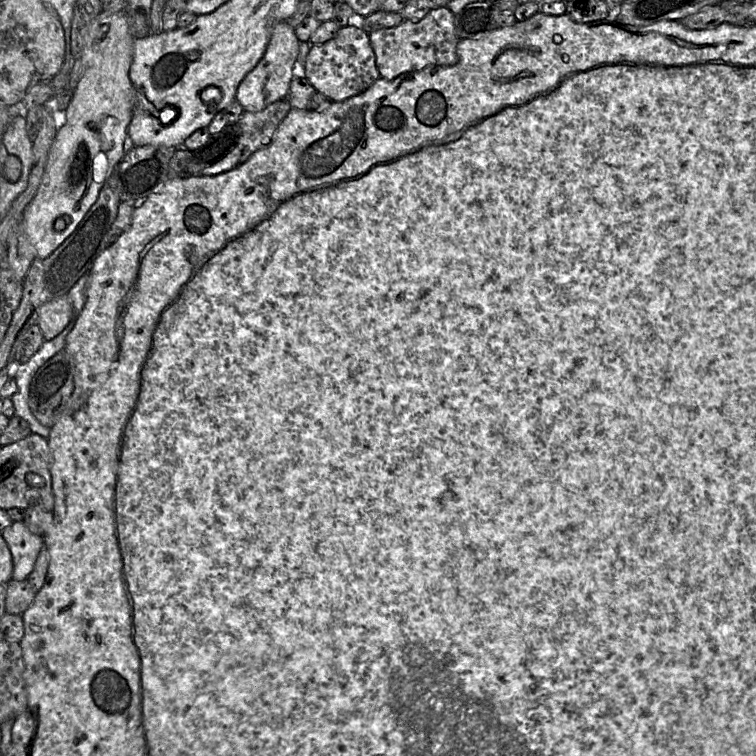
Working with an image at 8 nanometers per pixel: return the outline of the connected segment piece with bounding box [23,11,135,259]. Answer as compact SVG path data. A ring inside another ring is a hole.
M101 11L92 20L85 34L83 48L81 51L81 60L83 65L82 77L74 90L73 98L66 108L65 113L62 113L61 115L61 127L58 129L56 137L50 148L40 186L35 197L27 206L24 213L24 229L28 238L36 249L37 258L44 259L50 256L75 231L77 226L85 217L86 213L97 201L100 191L106 185L110 176L115 172L128 150L128 127L135 111L135 88L130 80L130 68L133 59L134 42L135 38L131 33L128 17L125 11L115 13Z

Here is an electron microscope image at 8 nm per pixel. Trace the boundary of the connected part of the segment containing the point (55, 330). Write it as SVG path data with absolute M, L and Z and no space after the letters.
M67 295L54 298L41 306L38 325L45 341L55 338L67 327L72 313L72 304Z

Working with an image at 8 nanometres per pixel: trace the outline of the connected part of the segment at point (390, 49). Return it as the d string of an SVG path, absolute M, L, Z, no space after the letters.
M447 6L433 8L419 21L404 20L400 25L368 32L380 77L394 79L429 66L451 66L458 62L455 14Z

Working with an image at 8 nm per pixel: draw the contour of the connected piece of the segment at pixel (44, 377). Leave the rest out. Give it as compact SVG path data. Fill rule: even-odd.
M62 349L40 367L33 376L28 403L37 421L52 428L66 408L74 391L75 364Z

